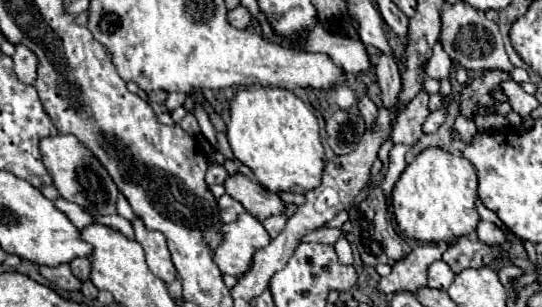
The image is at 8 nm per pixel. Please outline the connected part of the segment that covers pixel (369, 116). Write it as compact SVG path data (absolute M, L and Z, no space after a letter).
M363 96L359 100L359 112L361 112L363 120L365 120L365 126L371 130L373 124L375 124L375 118L377 118L377 106L369 100L369 96Z

